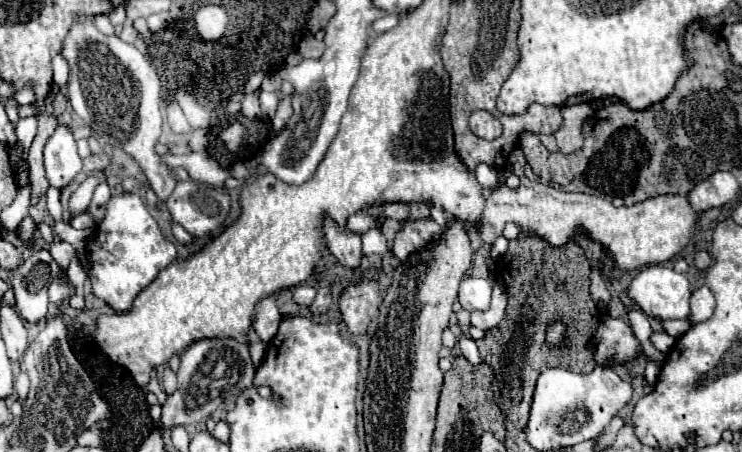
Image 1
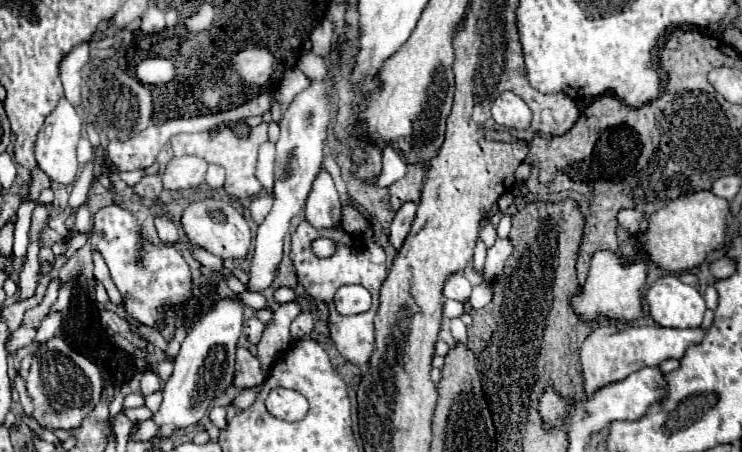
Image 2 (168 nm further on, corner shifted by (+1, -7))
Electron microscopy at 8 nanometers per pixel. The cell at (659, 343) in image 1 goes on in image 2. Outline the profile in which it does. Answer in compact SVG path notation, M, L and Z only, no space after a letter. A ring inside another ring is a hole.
M602 324L596 328L580 348L580 362L584 372L584 392L592 394L598 388L624 380L638 368L658 366L666 358L680 360L690 344L696 344L704 338L702 328L662 328L662 326L636 326L636 324Z

